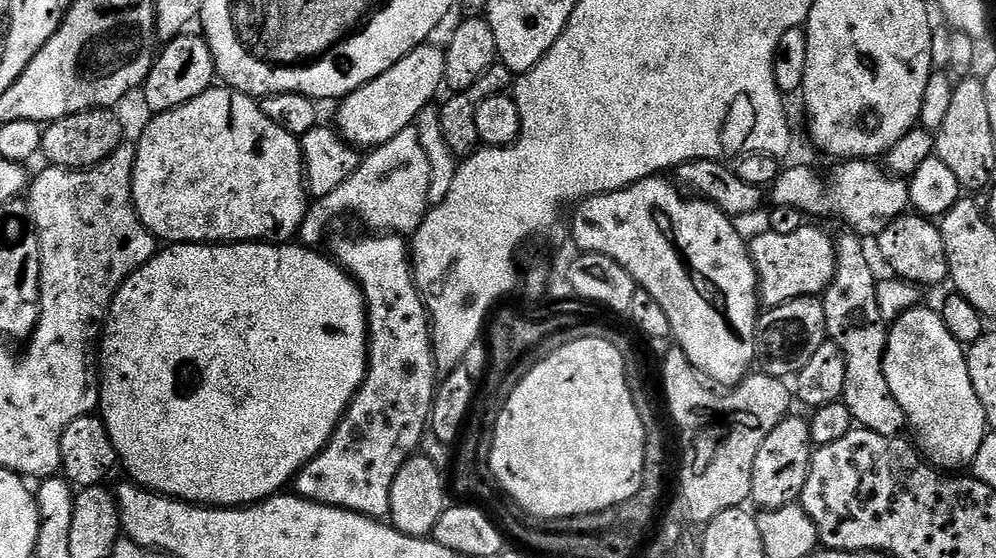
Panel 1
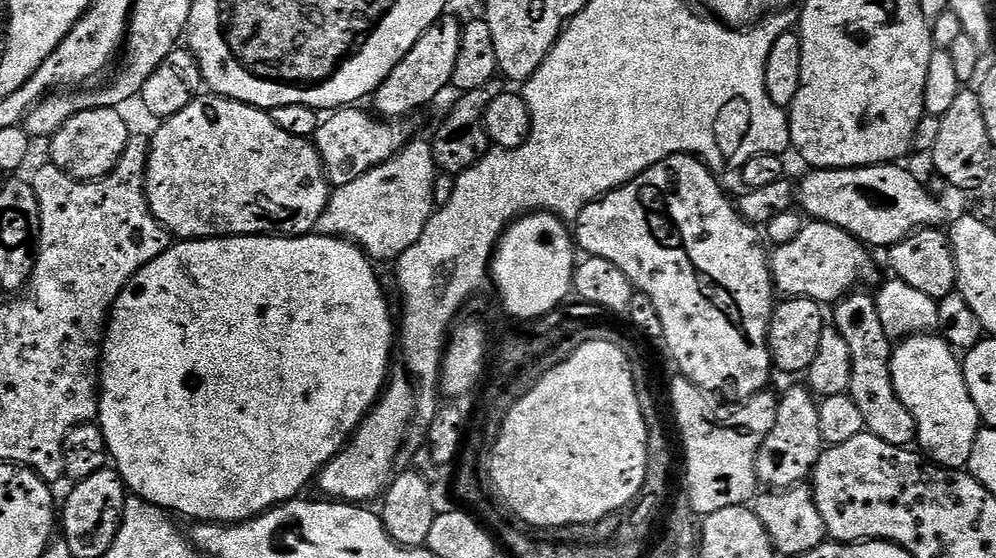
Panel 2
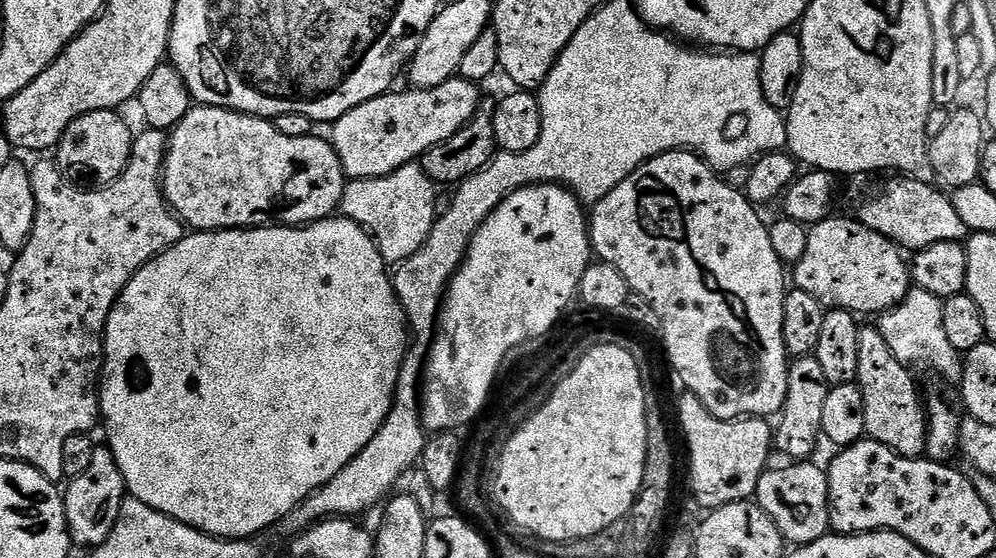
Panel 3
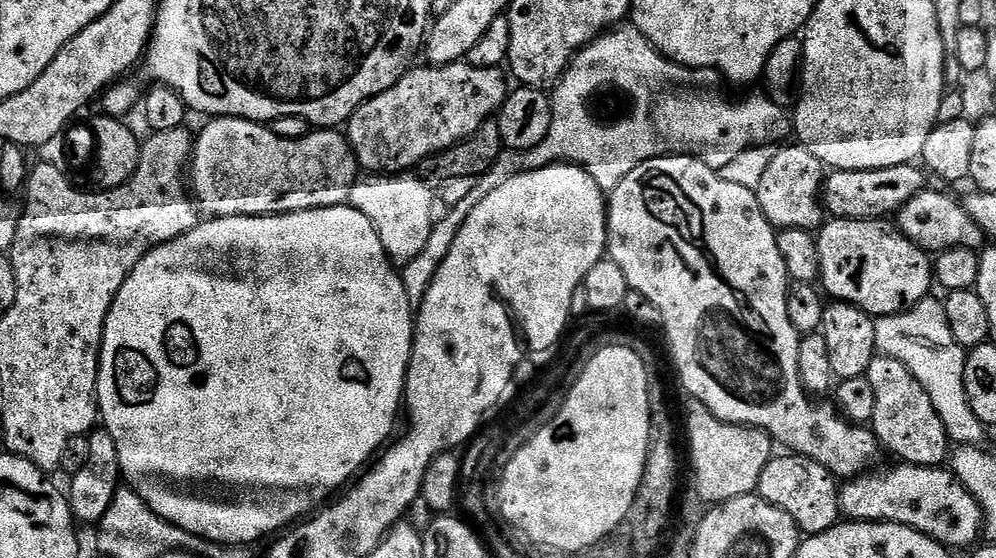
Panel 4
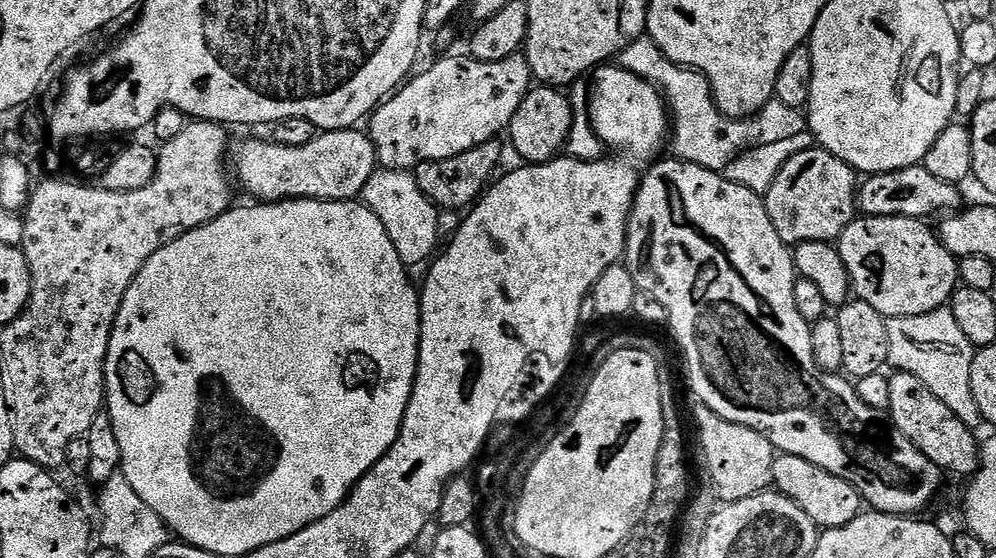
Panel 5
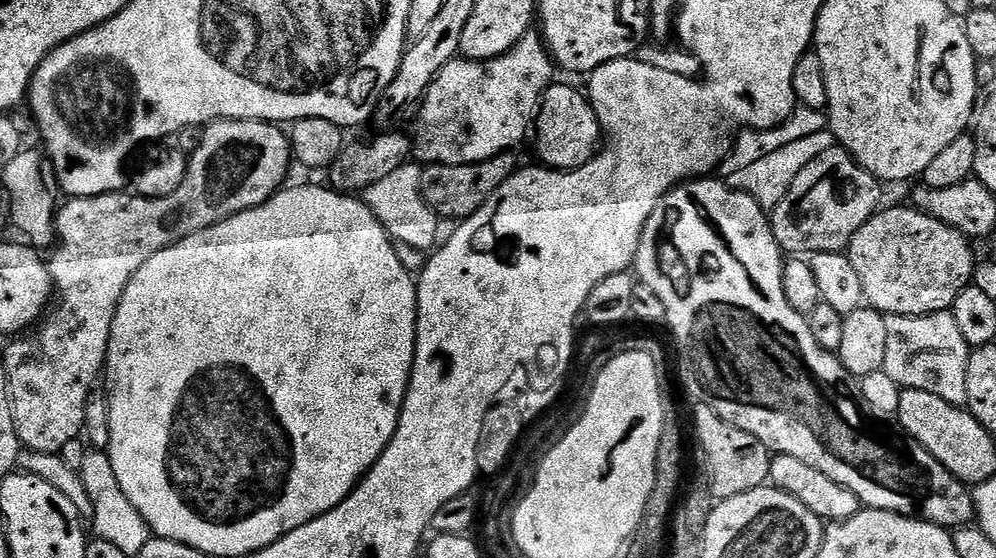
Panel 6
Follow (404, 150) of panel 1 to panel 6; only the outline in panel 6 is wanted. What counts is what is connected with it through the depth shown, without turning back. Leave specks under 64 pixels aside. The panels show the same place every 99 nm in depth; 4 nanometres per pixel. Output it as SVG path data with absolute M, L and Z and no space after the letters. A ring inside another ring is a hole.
M419 163L404 164L398 170L394 170L394 174L386 174L386 178L378 178L371 186L363 189L362 199L369 210L376 215L378 223L388 231L388 235L392 237L393 241L399 242L409 249L427 253L429 250L435 249L441 239L442 220L424 201L424 195L420 189L421 171Z

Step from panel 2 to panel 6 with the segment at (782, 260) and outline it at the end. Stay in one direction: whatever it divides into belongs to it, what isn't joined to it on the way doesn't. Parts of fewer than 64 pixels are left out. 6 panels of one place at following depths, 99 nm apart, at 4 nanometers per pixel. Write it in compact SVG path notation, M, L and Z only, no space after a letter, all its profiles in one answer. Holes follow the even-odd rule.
M915 206L907 207L885 207L877 211L862 226L862 230L854 234L846 254L850 262L854 262L858 278L862 278L865 301L880 312L888 316L929 316L935 312L949 311L958 294L962 294L962 290L966 290L974 280L978 260L977 257L972 257L969 237Z

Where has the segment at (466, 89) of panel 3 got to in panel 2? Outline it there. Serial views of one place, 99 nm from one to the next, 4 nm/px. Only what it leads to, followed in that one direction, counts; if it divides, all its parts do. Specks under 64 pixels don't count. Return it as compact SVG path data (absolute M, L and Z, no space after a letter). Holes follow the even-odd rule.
M360 106L337 108L321 119L316 131L314 143L332 188L341 188L346 186L346 182L354 182L354 178L362 178L362 174L401 152L410 139L408 128L404 125L407 123L396 118L381 118L362 109Z

